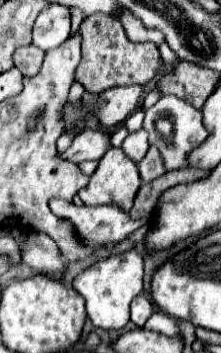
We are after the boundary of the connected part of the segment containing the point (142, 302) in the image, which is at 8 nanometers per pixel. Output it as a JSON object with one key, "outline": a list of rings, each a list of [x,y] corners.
{"outline":[[[140,293],[138,297],[134,297],[134,301],[130,305],[130,321],[136,327],[144,327],[144,323],[148,321],[150,315],[152,315],[152,303],[144,293]]]}

